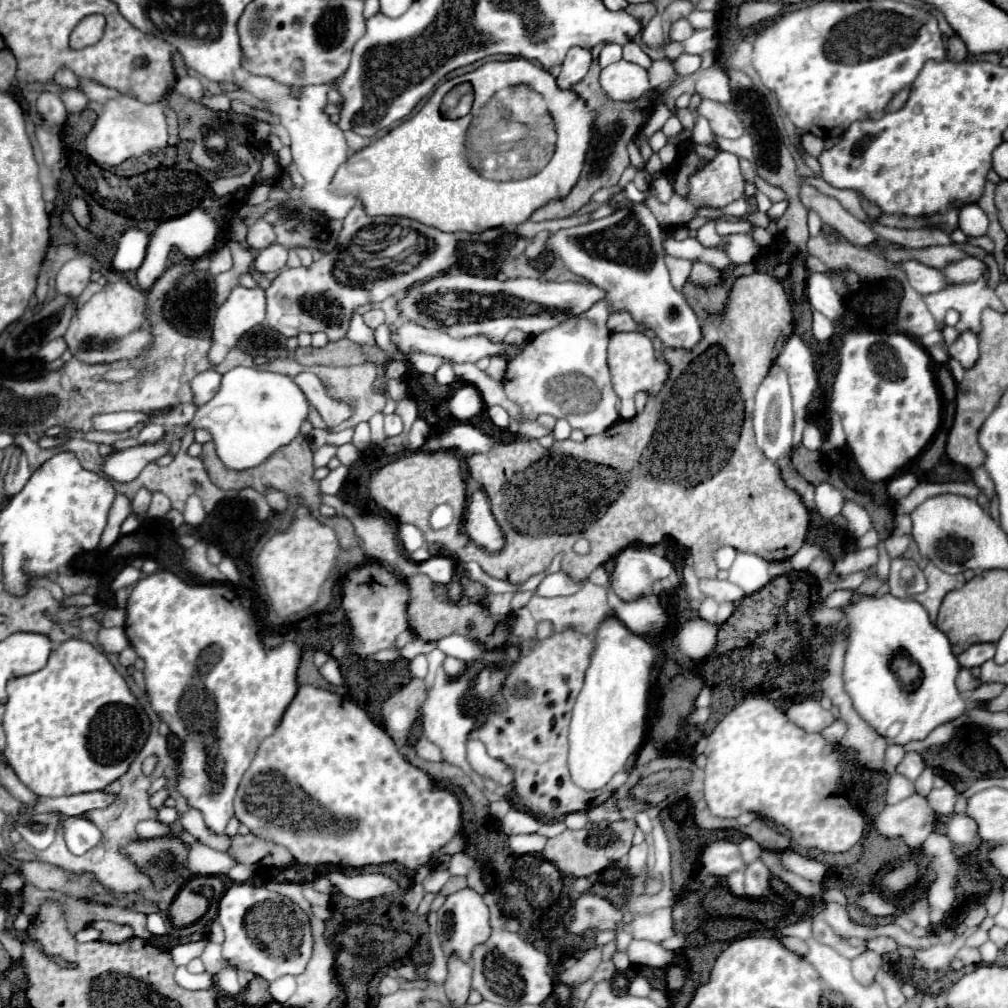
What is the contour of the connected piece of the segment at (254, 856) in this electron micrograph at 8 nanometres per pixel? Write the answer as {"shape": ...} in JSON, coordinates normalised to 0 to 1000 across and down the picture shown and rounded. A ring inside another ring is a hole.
{"shape":[[[247,826],[247,828],[233,828],[229,834],[231,834],[231,840],[229,840],[227,848],[231,852],[235,852],[237,856],[245,856],[245,858],[247,856],[255,856],[263,848],[267,848],[265,846],[265,834],[253,830],[251,826]]]}

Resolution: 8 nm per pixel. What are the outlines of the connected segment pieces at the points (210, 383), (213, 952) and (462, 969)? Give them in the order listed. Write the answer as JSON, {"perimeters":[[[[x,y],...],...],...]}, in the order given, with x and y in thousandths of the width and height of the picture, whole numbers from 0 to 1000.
{"perimeters":[[[[207,366],[203,370],[197,370],[189,378],[189,388],[191,388],[191,402],[203,402],[211,392],[213,386],[217,386],[217,370]]],[[[207,934],[203,945],[199,947],[201,955],[203,955],[203,961],[207,965],[217,965],[219,963],[219,957],[223,957],[223,951],[219,949],[219,938],[213,938]]],[[[451,945],[443,951],[443,971],[441,971],[441,985],[449,997],[461,997],[465,983],[467,983],[467,955],[461,955]]]]}

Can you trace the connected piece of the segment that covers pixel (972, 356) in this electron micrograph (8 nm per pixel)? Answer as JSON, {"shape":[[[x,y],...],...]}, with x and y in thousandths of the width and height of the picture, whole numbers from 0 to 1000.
{"shape":[[[965,328],[951,330],[949,338],[945,342],[941,342],[941,352],[943,352],[943,356],[951,358],[955,366],[963,366],[971,356],[969,332]]]}

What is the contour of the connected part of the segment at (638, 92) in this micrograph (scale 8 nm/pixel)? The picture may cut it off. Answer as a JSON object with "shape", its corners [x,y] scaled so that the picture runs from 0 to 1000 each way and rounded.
{"shape":[[[616,59],[596,70],[594,84],[608,100],[628,100],[644,90],[644,76],[636,64]]]}

